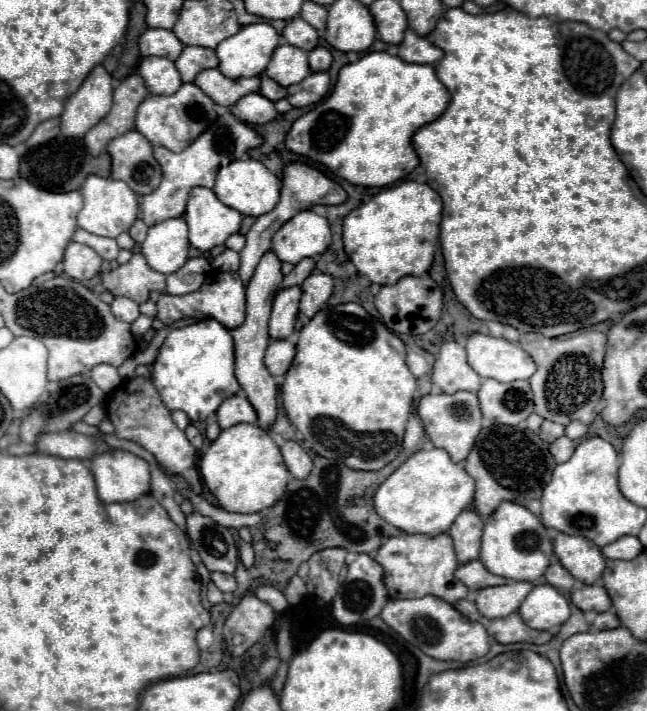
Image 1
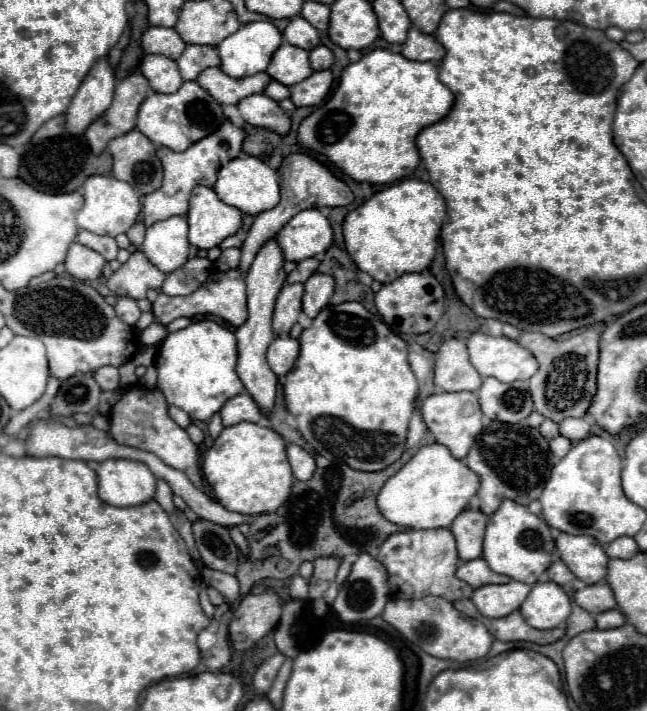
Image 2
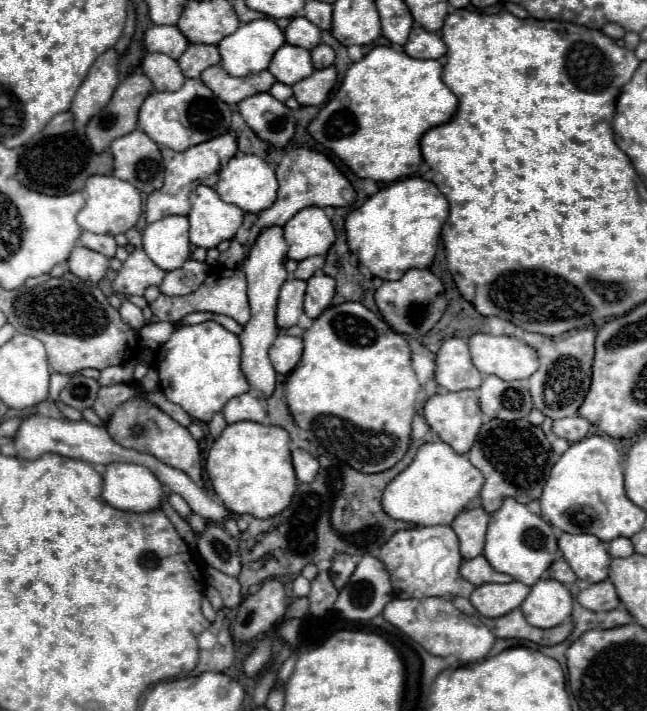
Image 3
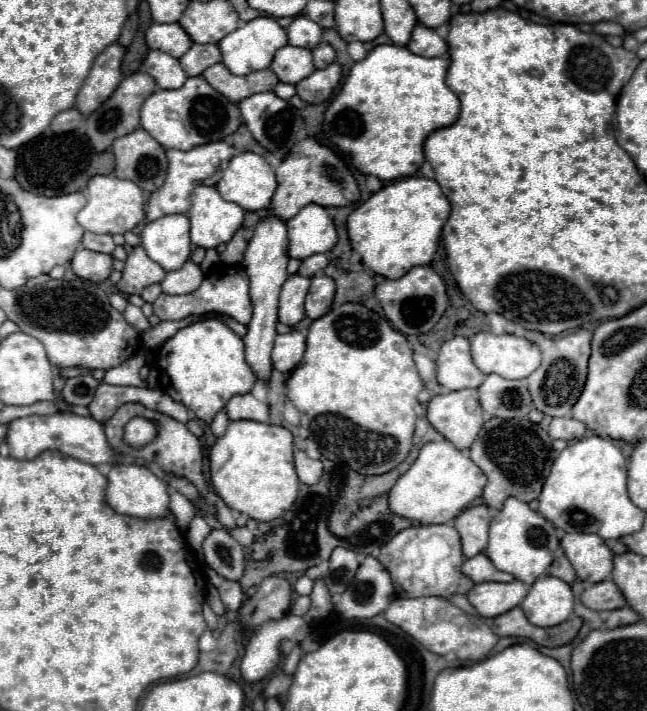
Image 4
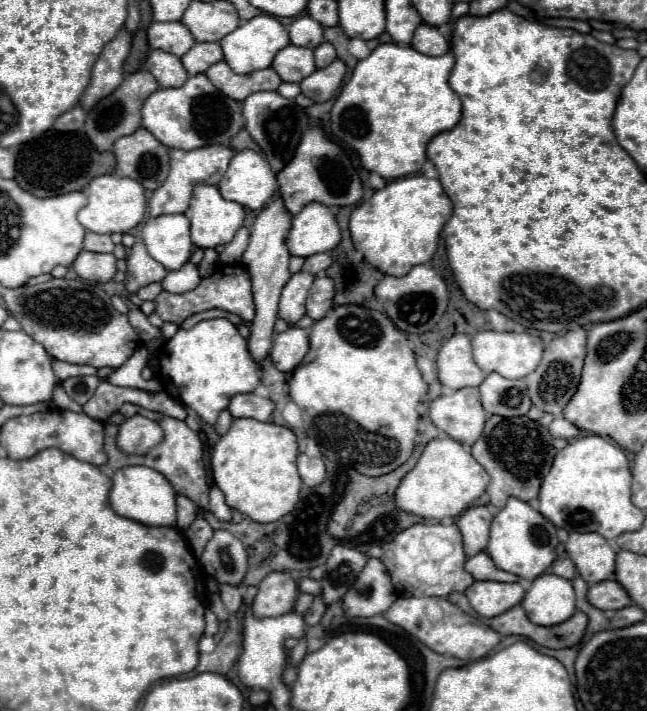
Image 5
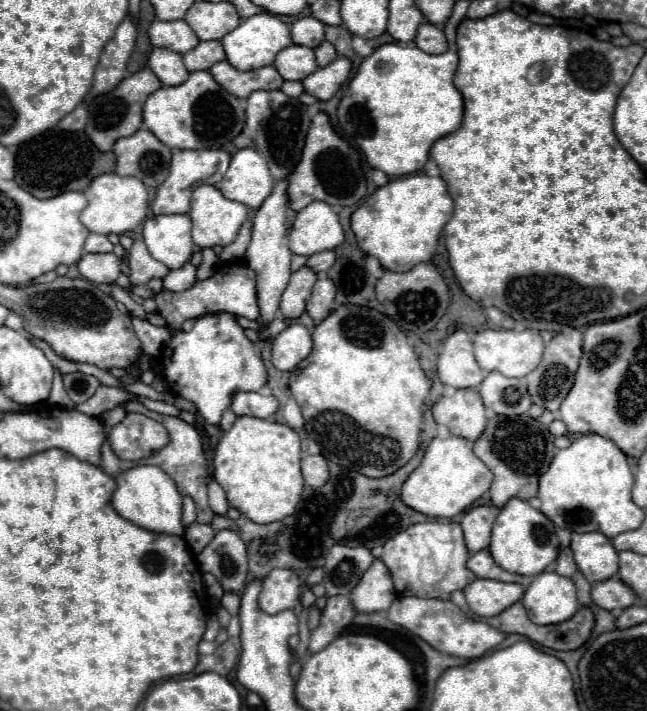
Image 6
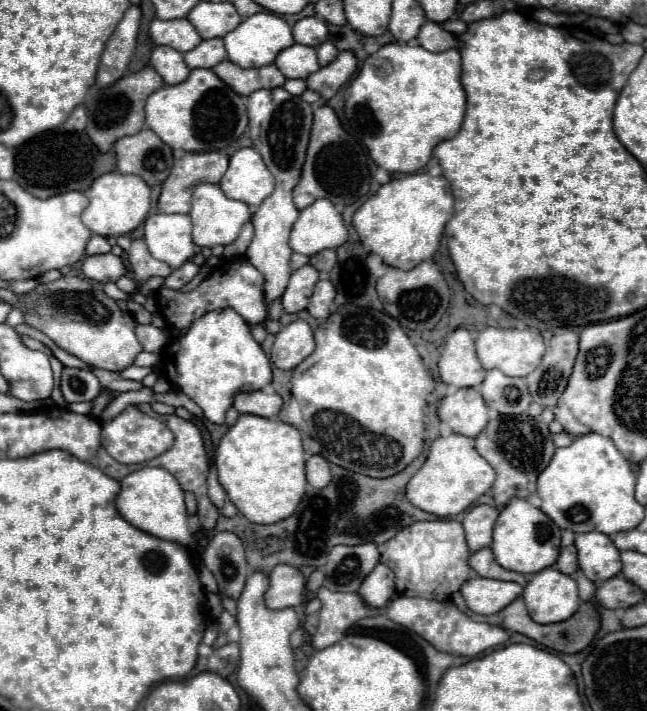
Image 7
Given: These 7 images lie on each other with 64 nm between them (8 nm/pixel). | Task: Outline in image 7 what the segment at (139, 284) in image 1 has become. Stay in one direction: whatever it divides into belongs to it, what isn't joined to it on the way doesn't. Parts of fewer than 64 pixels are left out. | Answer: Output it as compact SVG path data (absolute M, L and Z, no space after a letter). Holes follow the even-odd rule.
M132 240L132 246L128 250L128 262L132 266L132 272L134 272L138 284L146 282L152 276L166 278L172 272L172 268L166 262L152 258L144 240Z

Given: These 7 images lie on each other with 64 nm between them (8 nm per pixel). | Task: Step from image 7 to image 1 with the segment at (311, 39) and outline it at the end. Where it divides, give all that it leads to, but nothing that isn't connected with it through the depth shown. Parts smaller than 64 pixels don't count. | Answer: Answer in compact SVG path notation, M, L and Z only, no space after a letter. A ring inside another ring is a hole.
M300 16L288 20L282 36L288 44L292 44L292 46L296 46L304 52L310 52L312 48L318 46L318 32L306 20L302 20Z

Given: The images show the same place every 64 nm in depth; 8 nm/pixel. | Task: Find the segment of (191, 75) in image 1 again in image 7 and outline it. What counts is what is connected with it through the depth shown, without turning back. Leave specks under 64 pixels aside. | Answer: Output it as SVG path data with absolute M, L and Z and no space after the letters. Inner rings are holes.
M222 38L202 40L194 50L184 54L184 62L188 64L190 70L194 70L194 68L214 68L216 64L220 64L226 58L228 58L228 54L226 54Z

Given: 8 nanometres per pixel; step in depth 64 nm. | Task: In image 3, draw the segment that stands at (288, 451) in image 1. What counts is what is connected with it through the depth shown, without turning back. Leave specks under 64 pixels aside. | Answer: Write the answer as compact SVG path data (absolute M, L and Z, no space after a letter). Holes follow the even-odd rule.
M294 448L292 462L294 462L294 470L296 470L296 476L300 482L312 482L316 478L320 464L314 456L310 456L308 452L304 452L300 448Z

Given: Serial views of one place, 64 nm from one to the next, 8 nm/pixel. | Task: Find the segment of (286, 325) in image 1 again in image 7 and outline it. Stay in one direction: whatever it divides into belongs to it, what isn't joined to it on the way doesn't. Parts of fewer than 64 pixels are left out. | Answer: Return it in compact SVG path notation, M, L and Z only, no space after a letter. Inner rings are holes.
M310 264L292 272L290 282L286 286L286 292L282 294L284 312L296 314L296 312L304 310L308 306L308 300L312 296L312 290L314 290L318 278L320 278L320 272Z

